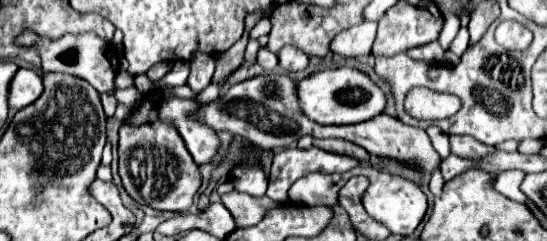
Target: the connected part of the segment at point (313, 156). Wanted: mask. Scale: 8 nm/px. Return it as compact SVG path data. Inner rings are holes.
M310 146L308 150L290 148L274 156L270 176L268 176L268 196L272 200L286 200L288 188L302 176L310 172L346 172L354 166L360 166L366 162L360 162L356 158L344 156L344 154L332 154L324 152L316 146Z

